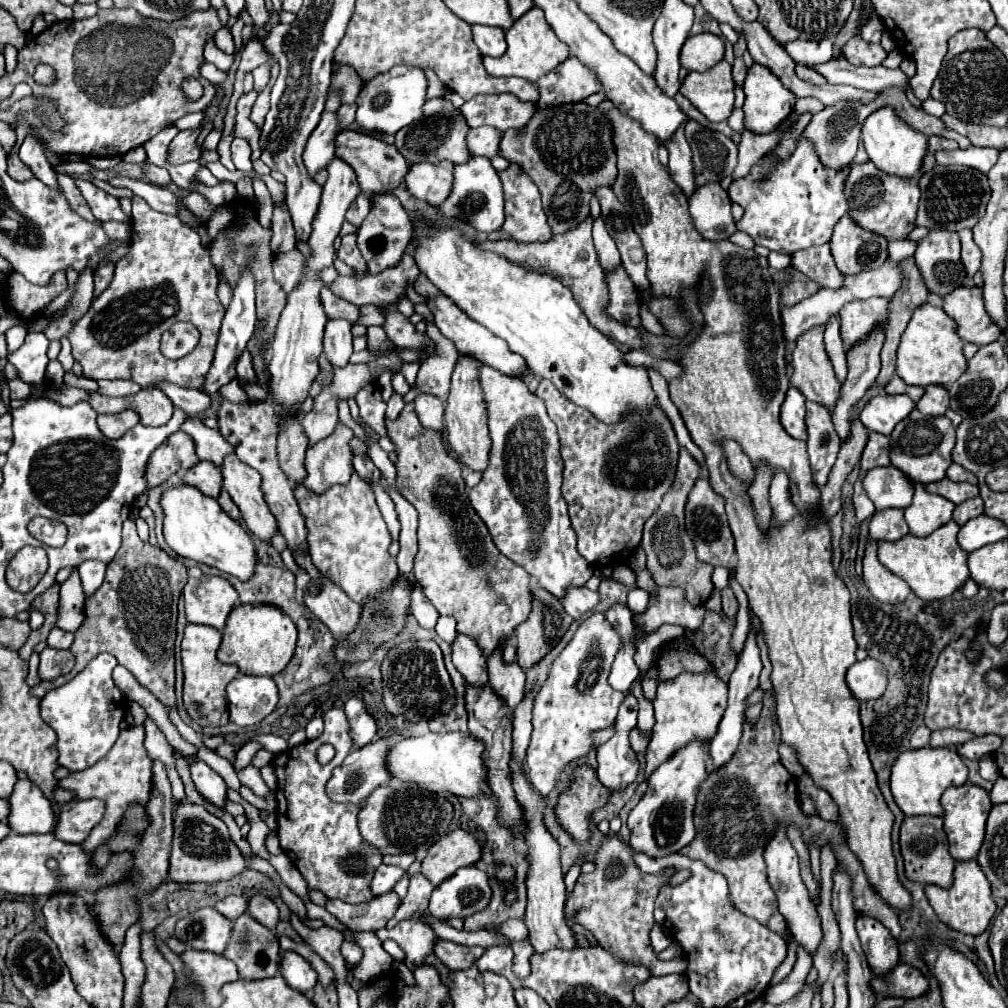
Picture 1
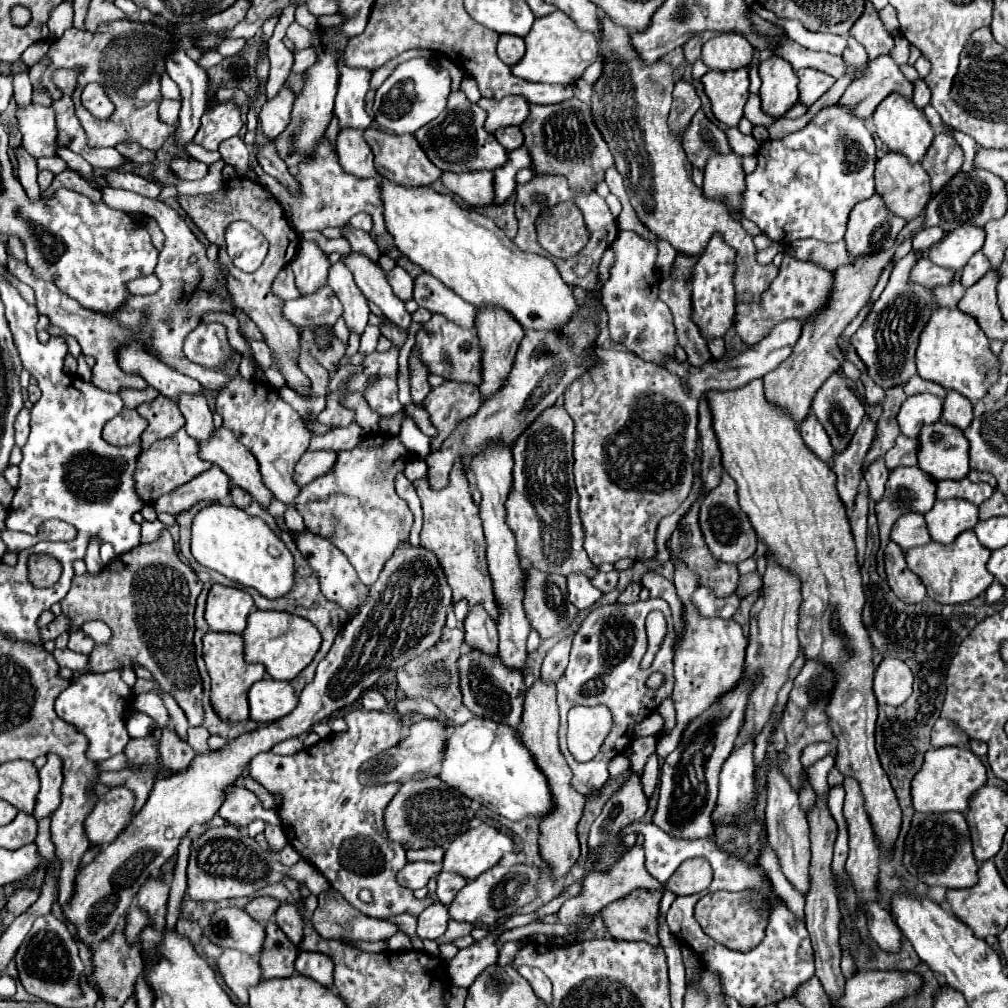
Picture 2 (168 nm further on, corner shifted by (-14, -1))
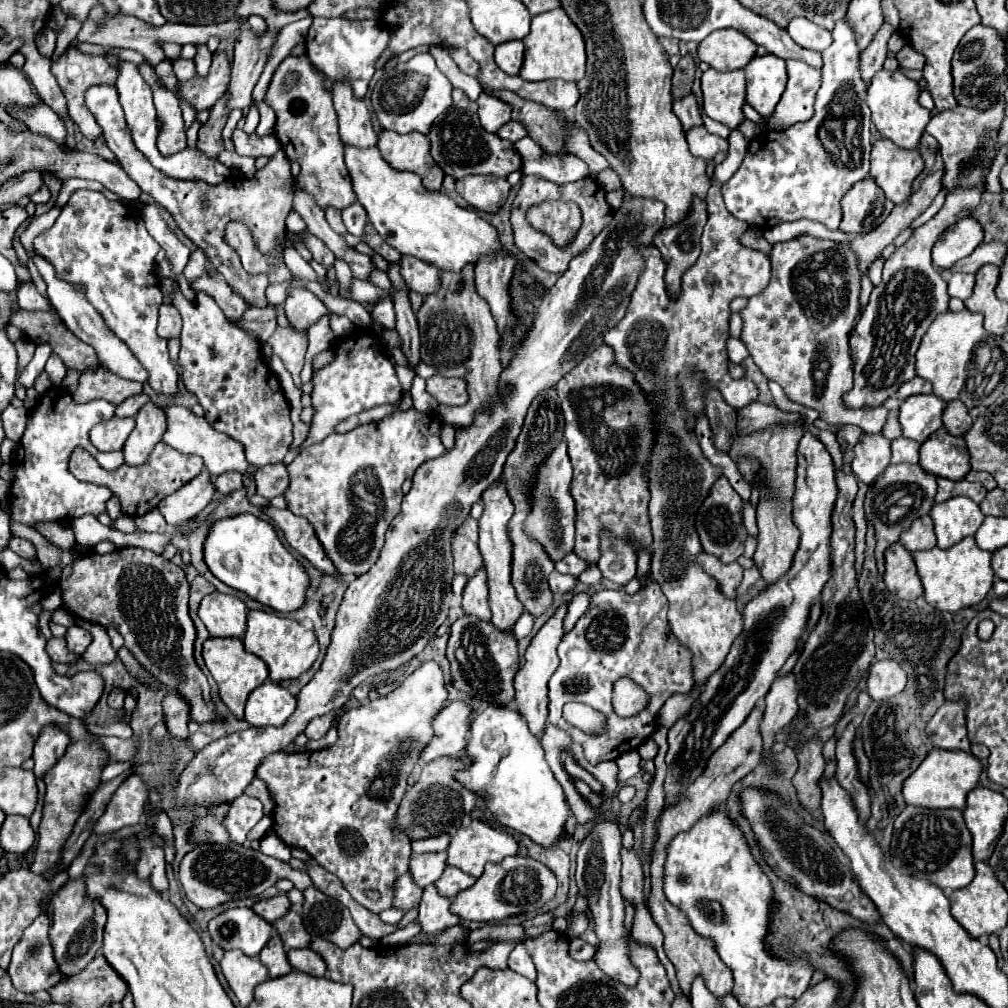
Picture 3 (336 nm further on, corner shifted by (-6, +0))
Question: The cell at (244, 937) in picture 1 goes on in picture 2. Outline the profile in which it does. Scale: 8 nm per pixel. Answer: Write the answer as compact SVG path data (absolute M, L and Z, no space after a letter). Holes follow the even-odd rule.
M269 921L265 925L265 941L259 955L263 979L295 975L293 963L297 959L297 953L297 947L285 937L285 933L273 921Z

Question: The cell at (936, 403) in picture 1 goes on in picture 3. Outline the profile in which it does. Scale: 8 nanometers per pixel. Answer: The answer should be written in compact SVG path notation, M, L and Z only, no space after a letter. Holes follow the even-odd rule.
M959 400L947 404L945 412L943 412L943 424L947 428L947 432L951 432L951 436L965 436L967 428L971 428L973 420L965 408L965 404L959 404Z

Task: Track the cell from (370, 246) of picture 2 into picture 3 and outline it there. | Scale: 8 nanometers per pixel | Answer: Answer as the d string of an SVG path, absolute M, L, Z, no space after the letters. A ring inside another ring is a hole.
M325 208L325 218L329 222L329 226L337 232L337 234L345 234L345 226L341 222L341 212L337 208Z

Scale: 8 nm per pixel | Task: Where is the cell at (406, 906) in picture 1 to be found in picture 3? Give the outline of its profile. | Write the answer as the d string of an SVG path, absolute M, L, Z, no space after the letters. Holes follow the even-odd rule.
M447 868L447 872L443 872L443 876L435 882L437 890L443 894L443 896L449 896L449 898L455 898L457 892L465 890L467 886L473 886L475 884L475 878L473 876L467 876L465 872L461 872L459 868Z

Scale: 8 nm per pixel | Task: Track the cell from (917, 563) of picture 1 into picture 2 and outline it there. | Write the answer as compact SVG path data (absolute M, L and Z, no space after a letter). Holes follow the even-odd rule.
M969 529L969 531L959 533L959 537L951 545L941 545L941 543L931 541L927 545L907 549L905 561L907 561L907 567L915 575L919 575L919 579L927 587L927 595L933 601L939 601L943 605L959 605L959 603L967 603L979 597L993 583L993 575L985 567L989 555L991 551L983 547L977 541L975 531Z

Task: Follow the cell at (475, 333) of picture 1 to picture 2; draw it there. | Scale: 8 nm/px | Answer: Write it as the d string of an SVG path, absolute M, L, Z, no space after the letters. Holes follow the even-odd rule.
M423 273L415 279L413 299L419 307L429 309L431 313L439 313L447 317L449 321L455 321L455 325L463 329L475 327L477 309L469 303L465 303L453 289L443 285L439 279L431 277L429 273Z

